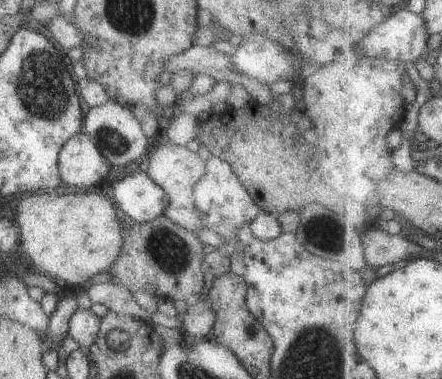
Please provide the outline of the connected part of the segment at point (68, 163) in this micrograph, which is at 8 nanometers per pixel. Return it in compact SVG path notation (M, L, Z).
M81 132L61 146L57 157L59 178L71 186L95 186L105 178L109 162L99 148Z

